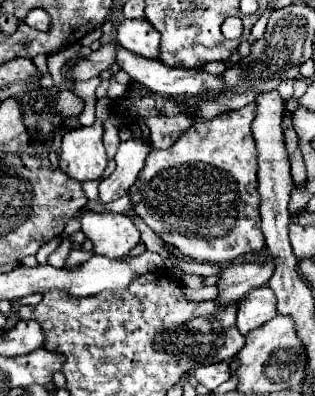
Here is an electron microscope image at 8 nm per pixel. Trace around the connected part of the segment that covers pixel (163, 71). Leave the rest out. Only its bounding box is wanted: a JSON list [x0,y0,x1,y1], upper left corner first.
[116,48,222,96]

